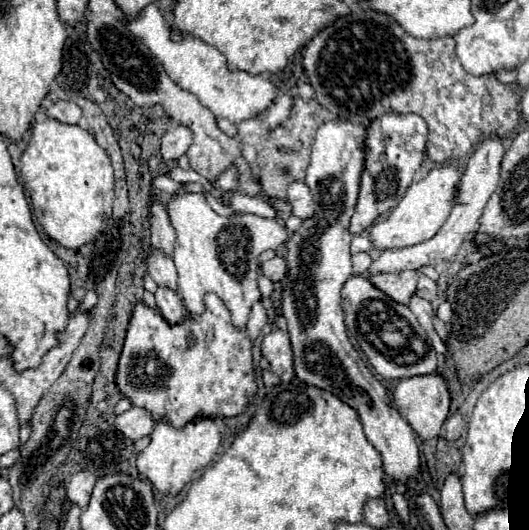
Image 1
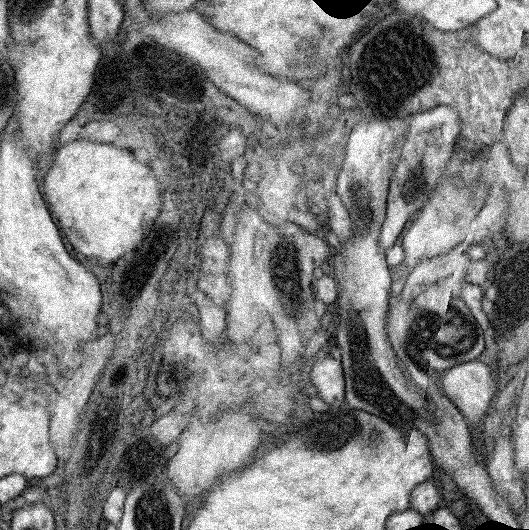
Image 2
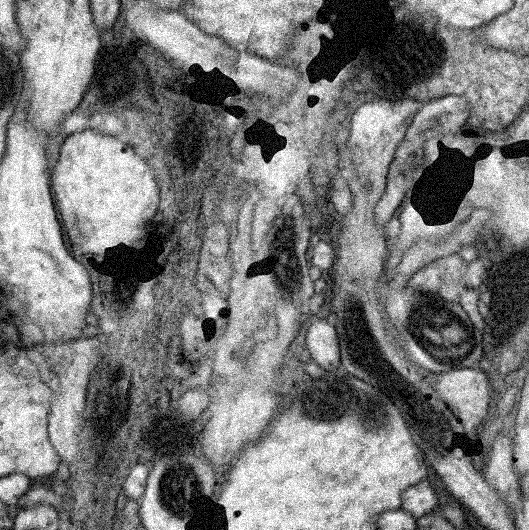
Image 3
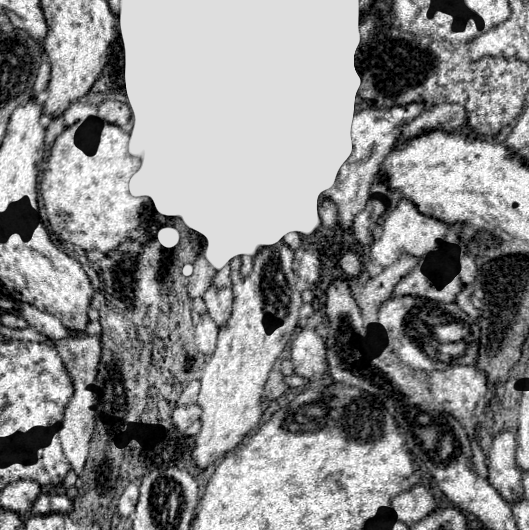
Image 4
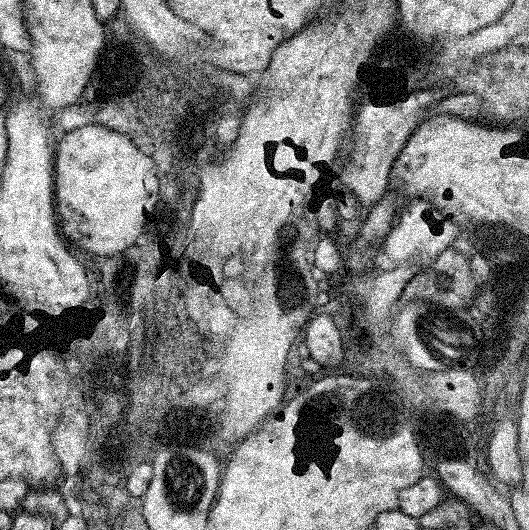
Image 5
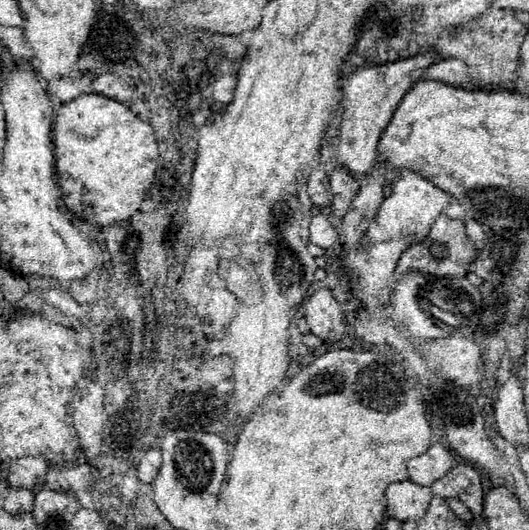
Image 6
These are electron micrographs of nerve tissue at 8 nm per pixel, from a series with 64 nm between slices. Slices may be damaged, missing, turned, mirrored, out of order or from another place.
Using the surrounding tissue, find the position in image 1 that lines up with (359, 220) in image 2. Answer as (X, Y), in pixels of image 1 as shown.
(327, 210)

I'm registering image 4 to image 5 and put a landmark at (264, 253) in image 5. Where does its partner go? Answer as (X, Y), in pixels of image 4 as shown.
(252, 264)

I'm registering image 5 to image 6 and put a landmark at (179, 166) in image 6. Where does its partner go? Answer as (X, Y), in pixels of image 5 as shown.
(179, 201)

